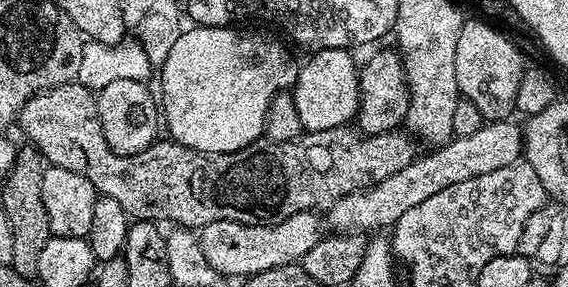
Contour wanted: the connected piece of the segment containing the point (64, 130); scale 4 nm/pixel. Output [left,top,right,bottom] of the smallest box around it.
[16,82,416,230]

